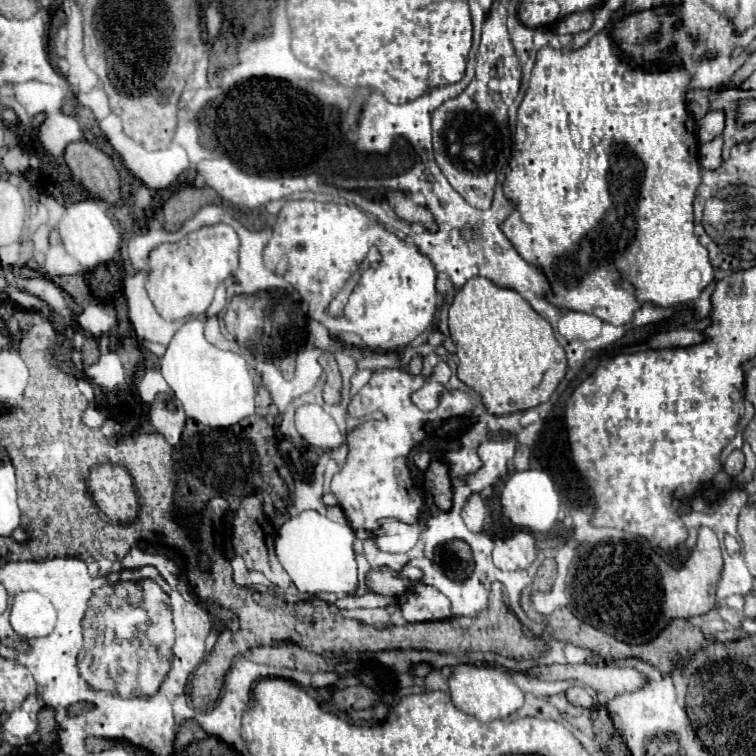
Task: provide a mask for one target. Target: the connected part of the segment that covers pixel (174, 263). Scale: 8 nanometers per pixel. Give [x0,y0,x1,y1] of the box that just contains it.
[146,224,238,320]

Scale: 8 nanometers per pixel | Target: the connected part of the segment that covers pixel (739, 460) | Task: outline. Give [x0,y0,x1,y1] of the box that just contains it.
[724,450,744,478]

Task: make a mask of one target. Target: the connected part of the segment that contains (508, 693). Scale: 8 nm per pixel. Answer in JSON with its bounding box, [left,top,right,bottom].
[448,664,524,722]

